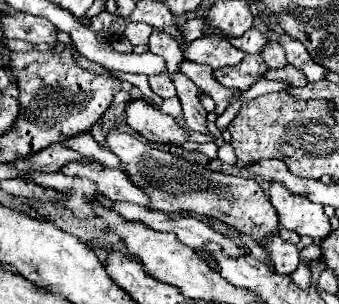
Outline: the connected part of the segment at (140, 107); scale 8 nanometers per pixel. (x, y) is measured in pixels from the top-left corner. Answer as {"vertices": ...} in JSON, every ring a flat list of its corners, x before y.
{"vertices":[[144,99,128,103,126,121,136,133,154,143,182,145,188,141,186,131,174,121,174,117,160,113,154,105]]}

